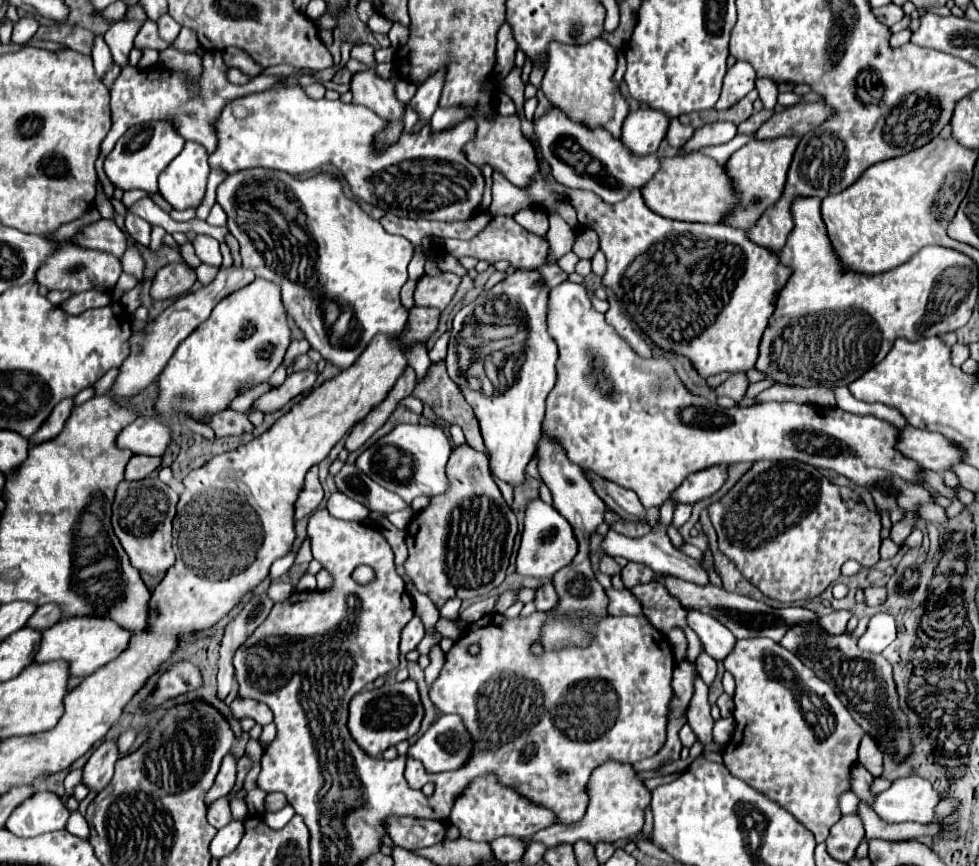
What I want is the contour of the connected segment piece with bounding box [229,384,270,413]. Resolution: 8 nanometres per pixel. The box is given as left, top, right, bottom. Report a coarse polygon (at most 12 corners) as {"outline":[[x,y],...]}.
{"outline":[[258,384],[234,399],[229,409],[247,413],[253,402],[270,390]]}

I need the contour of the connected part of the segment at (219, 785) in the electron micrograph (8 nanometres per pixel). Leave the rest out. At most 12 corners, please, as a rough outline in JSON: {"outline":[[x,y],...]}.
{"outline":[[222,760],[214,786],[206,792],[206,806],[226,796],[236,782],[236,760]]}

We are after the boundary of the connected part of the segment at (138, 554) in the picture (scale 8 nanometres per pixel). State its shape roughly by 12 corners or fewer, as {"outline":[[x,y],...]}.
{"outline":[[158,478],[118,484],[112,528],[138,572],[174,564],[178,494]]}

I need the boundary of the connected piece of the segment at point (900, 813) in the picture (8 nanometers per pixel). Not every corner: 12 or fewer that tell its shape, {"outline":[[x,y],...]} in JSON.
{"outline":[[918,776],[896,780],[876,796],[886,822],[954,826],[956,814],[936,818],[940,794]]}

